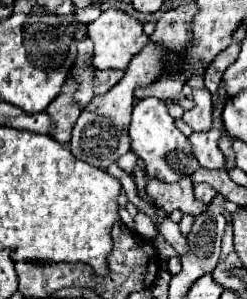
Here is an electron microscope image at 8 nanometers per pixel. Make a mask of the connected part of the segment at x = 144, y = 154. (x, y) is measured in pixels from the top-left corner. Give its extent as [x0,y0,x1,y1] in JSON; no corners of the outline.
[129,98,199,182]

